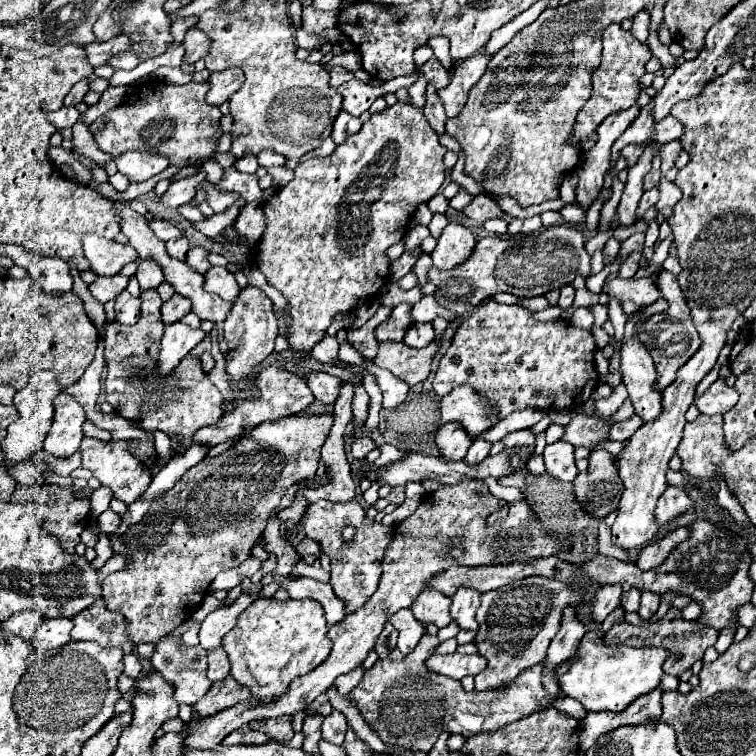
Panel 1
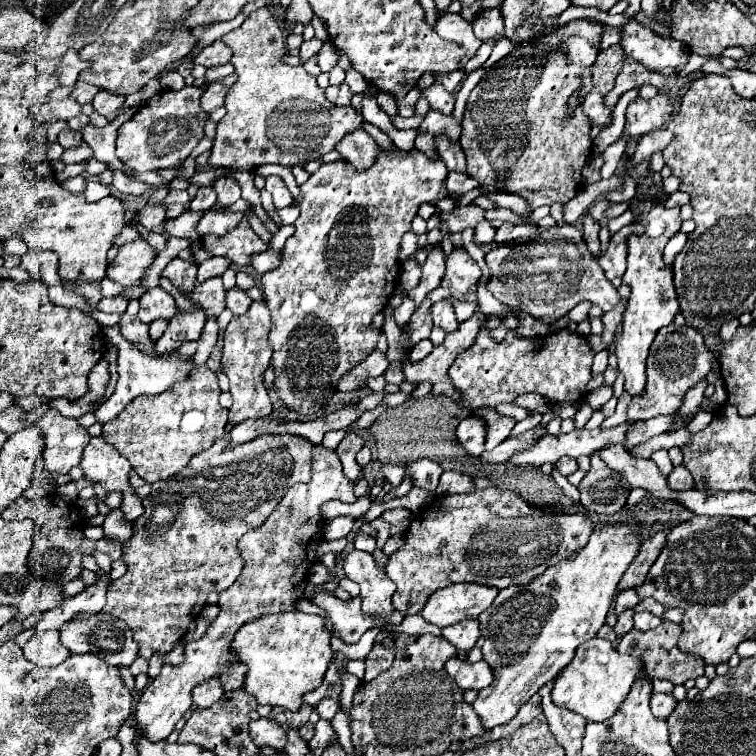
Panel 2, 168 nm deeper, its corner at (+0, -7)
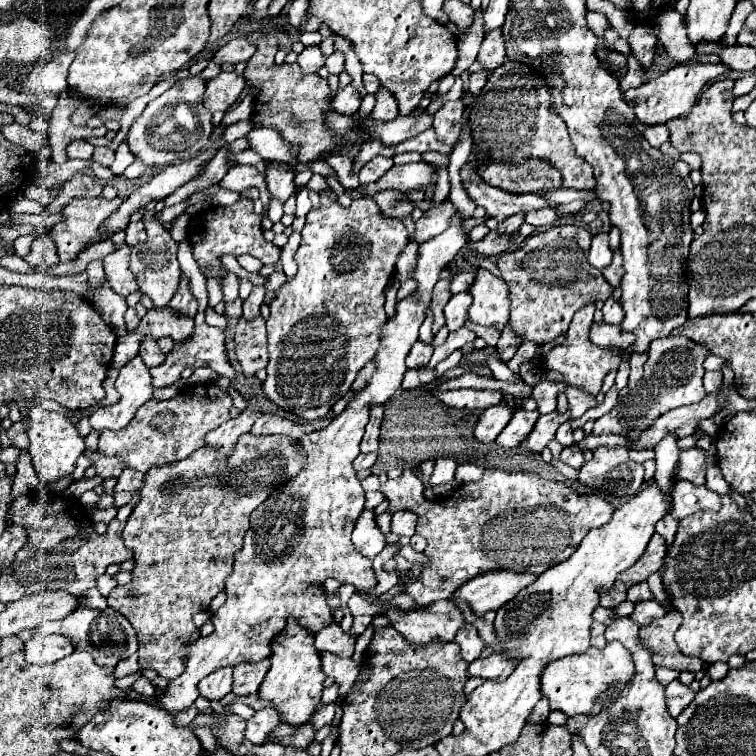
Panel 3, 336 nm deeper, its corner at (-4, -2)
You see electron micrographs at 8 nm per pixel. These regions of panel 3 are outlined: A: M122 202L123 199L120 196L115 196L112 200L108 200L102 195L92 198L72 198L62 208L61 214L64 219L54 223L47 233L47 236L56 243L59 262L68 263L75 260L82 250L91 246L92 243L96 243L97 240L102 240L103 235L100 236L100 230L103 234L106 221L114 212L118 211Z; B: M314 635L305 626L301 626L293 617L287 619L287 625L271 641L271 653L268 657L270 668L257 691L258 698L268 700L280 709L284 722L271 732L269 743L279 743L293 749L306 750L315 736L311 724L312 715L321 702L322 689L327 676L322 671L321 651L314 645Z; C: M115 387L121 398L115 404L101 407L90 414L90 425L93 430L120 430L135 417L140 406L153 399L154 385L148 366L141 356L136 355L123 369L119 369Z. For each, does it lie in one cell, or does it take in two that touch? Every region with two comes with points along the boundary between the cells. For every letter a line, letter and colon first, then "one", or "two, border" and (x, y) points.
A: one
B: two, border (284, 722), (292, 725), (306, 721), (310, 722)
C: one

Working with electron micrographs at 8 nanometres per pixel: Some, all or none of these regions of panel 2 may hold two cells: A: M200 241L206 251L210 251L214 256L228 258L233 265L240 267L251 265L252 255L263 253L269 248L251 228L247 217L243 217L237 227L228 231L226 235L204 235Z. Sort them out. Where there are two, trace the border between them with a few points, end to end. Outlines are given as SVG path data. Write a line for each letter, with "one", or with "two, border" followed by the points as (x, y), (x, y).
A: one

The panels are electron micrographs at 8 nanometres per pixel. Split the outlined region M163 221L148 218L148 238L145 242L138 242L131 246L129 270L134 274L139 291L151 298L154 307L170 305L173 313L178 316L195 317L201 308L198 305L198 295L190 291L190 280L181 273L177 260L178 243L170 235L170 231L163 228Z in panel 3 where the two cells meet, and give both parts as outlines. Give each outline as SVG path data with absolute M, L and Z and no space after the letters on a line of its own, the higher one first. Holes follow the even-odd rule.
M148 218L148 238L145 242L131 246L129 261L129 270L134 274L139 291L151 298L154 307L169 305L181 278L181 269L176 258L178 243L172 238L170 231L163 228L163 223L156 218Z
M181 273L179 285L177 285L176 293L173 294L171 302L169 302L170 308L173 313L177 313L178 316L195 317L201 308L201 304L198 305L198 295L190 291L190 280L186 274Z

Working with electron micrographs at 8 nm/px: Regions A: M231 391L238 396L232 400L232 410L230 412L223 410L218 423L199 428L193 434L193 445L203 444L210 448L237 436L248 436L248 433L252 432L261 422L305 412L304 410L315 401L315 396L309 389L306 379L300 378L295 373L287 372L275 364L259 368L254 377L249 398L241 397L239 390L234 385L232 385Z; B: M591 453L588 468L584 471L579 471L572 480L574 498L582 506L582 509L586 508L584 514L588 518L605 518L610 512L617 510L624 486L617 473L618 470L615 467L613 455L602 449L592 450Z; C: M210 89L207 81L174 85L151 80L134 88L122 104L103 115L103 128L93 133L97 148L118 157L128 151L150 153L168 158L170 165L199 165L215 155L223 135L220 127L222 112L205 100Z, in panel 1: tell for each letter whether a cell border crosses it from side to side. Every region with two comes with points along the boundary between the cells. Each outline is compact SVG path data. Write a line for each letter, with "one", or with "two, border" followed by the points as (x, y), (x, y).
A: one
B: one
C: one

